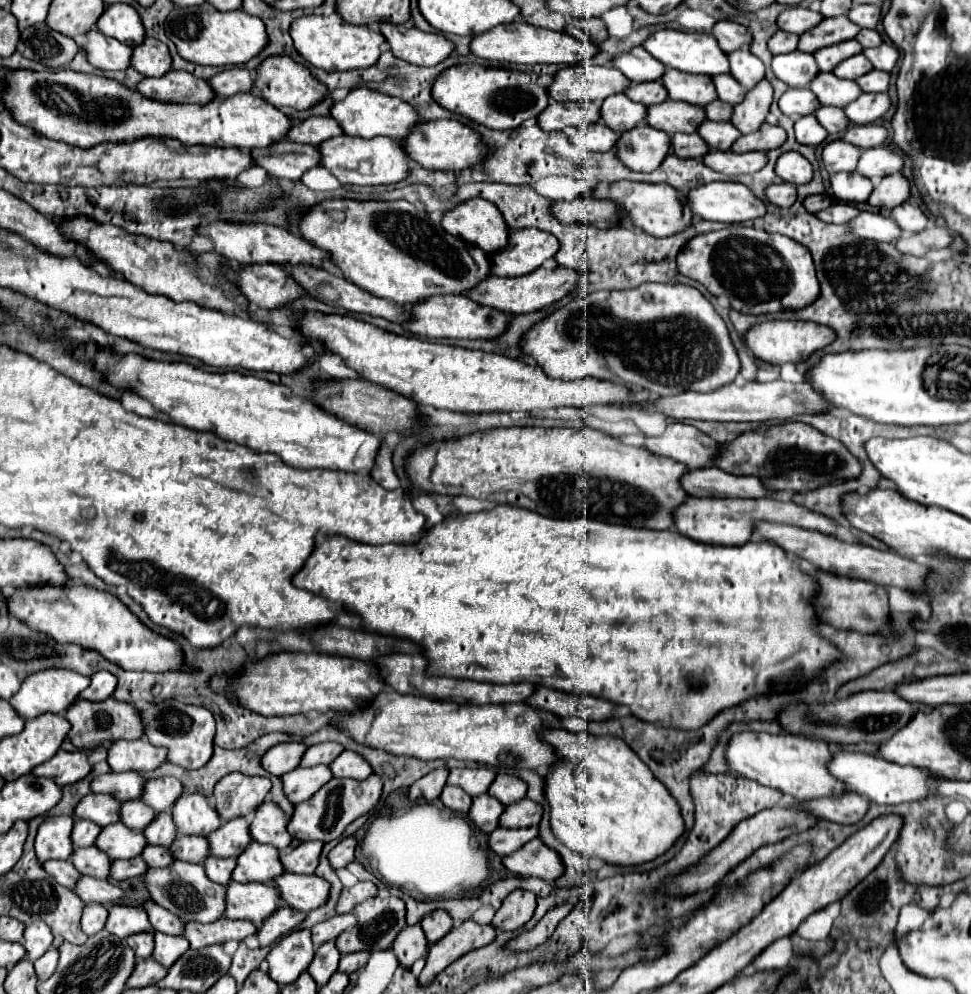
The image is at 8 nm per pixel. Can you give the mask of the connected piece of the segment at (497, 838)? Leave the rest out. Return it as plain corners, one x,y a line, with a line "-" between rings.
499,827
489,835
489,849
495,851
499,857
515,853
519,847
523,847
527,841
537,837
537,827
527,827
527,829
505,829

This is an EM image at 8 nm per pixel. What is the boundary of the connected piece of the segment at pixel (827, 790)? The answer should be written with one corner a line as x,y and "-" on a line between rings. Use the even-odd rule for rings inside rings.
743,731
735,733
725,747
725,761
733,775
753,779
761,785
779,789
795,797
797,801
811,801
817,797
831,797
833,793
843,793
845,787
825,771
829,761
829,747
825,741
809,741
807,737
793,737
789,733
769,735

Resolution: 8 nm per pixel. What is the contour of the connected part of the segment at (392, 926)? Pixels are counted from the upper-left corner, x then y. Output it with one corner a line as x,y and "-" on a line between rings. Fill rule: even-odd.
371,897
363,903
357,903
353,909
357,917
355,929
343,931
337,939
335,945
339,953
353,953
353,951
369,951
369,949
389,949
397,933
405,927
405,903
399,897

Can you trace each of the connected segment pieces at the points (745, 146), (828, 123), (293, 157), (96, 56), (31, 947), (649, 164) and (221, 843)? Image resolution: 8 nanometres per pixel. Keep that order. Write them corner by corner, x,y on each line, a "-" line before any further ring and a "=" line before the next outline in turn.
761,125
759,131
749,133
749,135
741,135
733,145
731,151
735,153
747,153
747,151
771,151
783,145
785,141
785,131
781,127
775,125
=
821,105
815,111
815,117
821,123
821,127
831,135
837,135
837,133
845,131
845,125
849,125
849,121
845,121
843,109
839,109
839,107
823,107
=
281,139
269,147
253,149
251,157
255,165
263,167
269,175
289,181
299,179
307,169
319,165
319,153
313,145
293,143
289,139
=
91,29
85,33
85,43
81,45
85,49
87,61
105,71
115,71
115,69
127,69
129,59
131,59
131,47
123,45
117,39
105,37
97,29
=
33,921
23,931
23,947
27,951
27,959
35,961
51,947
53,935
51,929
43,921
=
645,123
621,133
615,143
617,157
623,161
625,167
631,171
651,173
661,165
665,155
669,153
671,137
665,131
653,129
=
237,817
233,821
223,823
219,829
207,835
209,853
215,857
237,857
241,849
251,841
249,823
245,817

